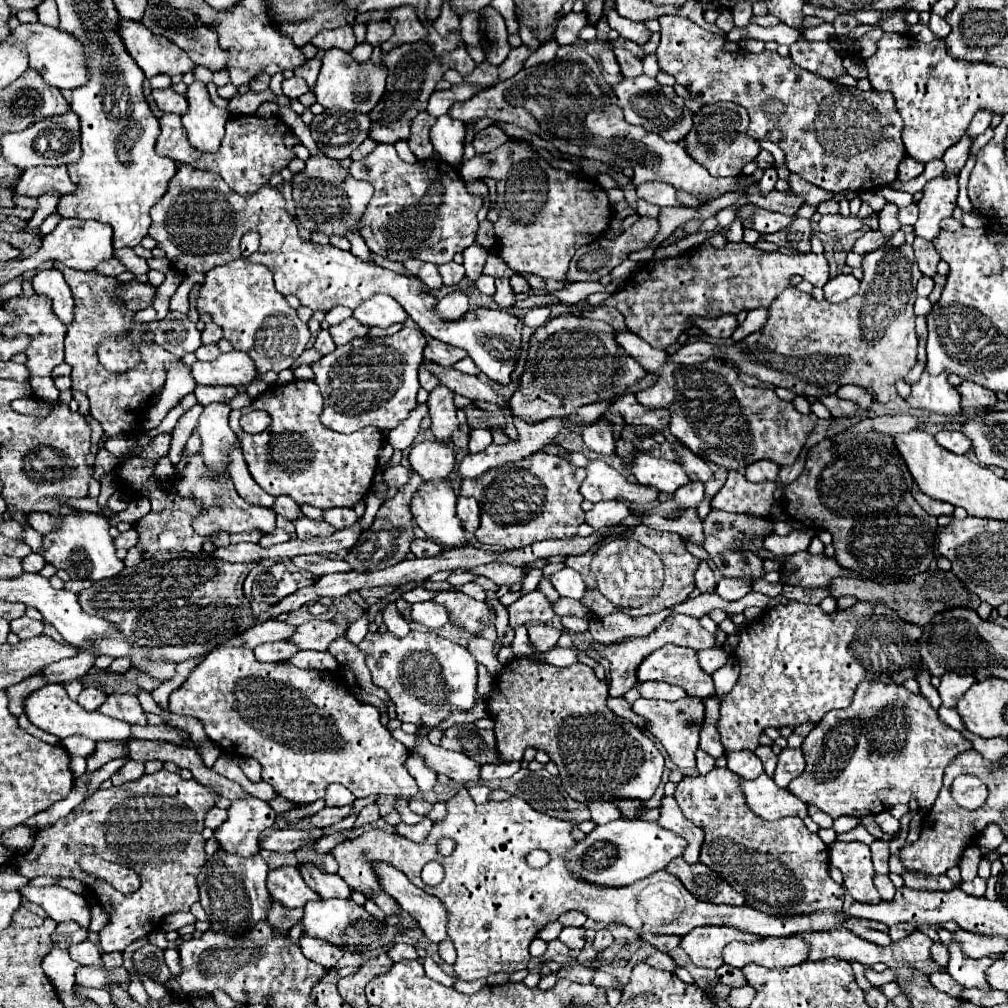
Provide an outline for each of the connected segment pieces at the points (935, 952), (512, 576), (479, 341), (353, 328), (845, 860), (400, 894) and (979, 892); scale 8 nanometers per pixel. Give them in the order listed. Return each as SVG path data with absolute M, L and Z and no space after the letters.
M936 942L936 944L930 948L930 952L932 952L934 962L936 962L940 968L946 968L946 966L948 966L950 956L948 956L948 950L946 950L944 946L940 946L940 942Z
M490 564L490 566L478 566L478 568L474 568L474 570L453 570L455 572L476 572L476 574L480 574L480 576L486 576L486 578L490 578L494 584L498 584L498 586L508 586L508 588L512 588L514 584L518 584L518 582L524 582L524 570L518 570L518 568L514 568L514 566L498 566L498 564Z
M182 166L170 180L166 194L152 206L150 216L152 224L148 236L158 242L156 246L166 252L172 268L182 274L208 272L218 264L242 258L240 238L254 230L260 234L260 248L258 252L250 254L248 260L264 264L274 274L276 290L284 296L294 294L302 306L322 312L328 312L334 306L348 306L354 310L374 294L388 294L402 304L422 332L446 344L468 350L468 356L474 360L480 372L500 384L510 382L510 372L514 370L516 360L524 356L520 318L500 308L480 308L476 314L466 314L456 322L444 322L432 312L436 298L422 292L416 278L406 278L392 270L384 270L374 262L362 262L350 252L338 250L330 244L320 246L300 240L294 216L288 214L282 192L270 184L264 184L254 194L242 196L232 192L218 174Z
M346 318L344 322L340 322L340 324L336 324L336 326L330 326L328 332L330 332L330 336L334 338L336 346L342 346L342 344L350 342L350 340L356 338L356 336L366 336L368 328L362 326L360 322L356 322L354 318Z
M834 842L830 844L830 864L844 874L844 888L856 902L880 902L874 888L874 868L870 848L862 842Z
M374 864L374 870L380 876L382 890L390 894L402 910L416 918L430 942L440 944L448 938L448 910L436 896L430 896L422 888L414 886L400 870L392 866Z
M974 878L970 882L960 882L960 890L964 890L966 894L970 896L984 896L984 890L986 890L986 880L982 878Z

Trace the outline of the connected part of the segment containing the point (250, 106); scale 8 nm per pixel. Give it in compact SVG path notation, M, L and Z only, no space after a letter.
M264 90L264 92L246 92L246 94L236 94L232 100L230 100L230 104L228 104L228 110L232 112L232 114L254 114L256 112L256 108L262 104L262 102L266 102L266 100L272 100L272 102L276 102L276 104L280 104L280 106L290 106L290 100L286 98L286 96L282 96L282 98L278 98L278 96L274 96L270 90Z

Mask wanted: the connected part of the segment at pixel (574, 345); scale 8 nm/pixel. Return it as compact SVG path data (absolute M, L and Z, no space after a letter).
M562 314L540 326L530 336L528 344L526 366L520 376L520 384L510 398L510 410L514 416L522 420L570 418L580 406L588 404L588 394L612 394L602 418L608 414L620 414L626 424L648 424L658 432L668 428L668 408L644 408L638 404L636 396L628 392L646 376L646 370L636 358L618 346L616 330L608 322Z

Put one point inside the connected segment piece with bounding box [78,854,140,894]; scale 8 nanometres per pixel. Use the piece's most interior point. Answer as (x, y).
(123, 879)

